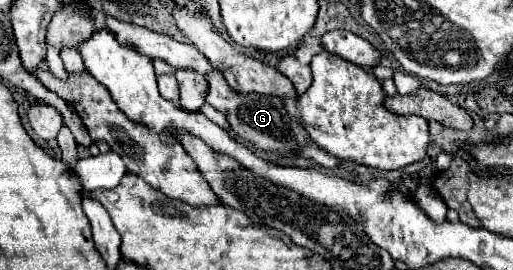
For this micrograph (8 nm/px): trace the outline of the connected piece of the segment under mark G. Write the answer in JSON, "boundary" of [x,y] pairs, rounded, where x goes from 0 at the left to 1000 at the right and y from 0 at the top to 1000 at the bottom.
{"boundary":[[[427,259],[407,267],[407,333],[404,333],[404,385],[411,385],[415,400],[423,400],[427,415],[439,422],[442,452],[450,459],[450,481],[470,504],[474,519],[493,526],[501,548],[513,556],[536,556],[548,578],[571,578],[571,548],[575,541],[595,541],[606,533],[598,489],[563,437],[563,422],[556,415],[552,370],[540,356],[520,356],[520,348],[470,348],[458,341],[442,304],[439,281]]]}

